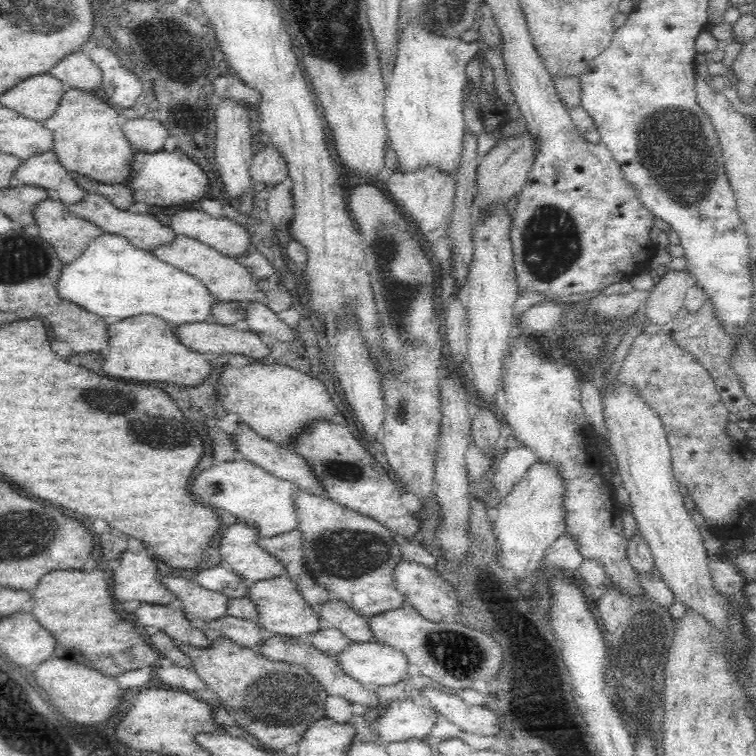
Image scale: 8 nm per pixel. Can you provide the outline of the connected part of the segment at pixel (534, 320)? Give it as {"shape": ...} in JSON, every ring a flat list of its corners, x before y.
{"shape":[[555,300,544,301,524,312,521,327,534,332,537,336,547,334,562,322,562,308]]}

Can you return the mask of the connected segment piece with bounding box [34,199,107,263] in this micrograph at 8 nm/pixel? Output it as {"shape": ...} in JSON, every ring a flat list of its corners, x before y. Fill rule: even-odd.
{"shape":[[46,199,36,206,42,237,50,240,62,261,76,261,88,245,107,232,90,219,80,217,62,199]]}

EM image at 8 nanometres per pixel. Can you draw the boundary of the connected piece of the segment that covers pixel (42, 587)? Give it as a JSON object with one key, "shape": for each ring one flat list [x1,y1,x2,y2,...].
{"shape":[[99,564,90,572,84,570,53,570,42,576,41,582,34,591,35,604,32,612,46,629,52,631,58,641,58,648,53,656,70,658,81,662,90,668,106,673,108,676,117,677,119,674,144,668,145,666,156,667,157,661,162,654,154,648,147,636,141,632,138,622,133,615,129,615,120,607,113,592,112,571,106,566]]}

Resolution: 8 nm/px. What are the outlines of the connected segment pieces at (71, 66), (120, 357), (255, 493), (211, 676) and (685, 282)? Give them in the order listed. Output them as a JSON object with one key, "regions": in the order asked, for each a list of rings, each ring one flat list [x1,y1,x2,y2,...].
{"regions":[[[86,52,72,54,56,65,50,73,61,78,66,87,99,94,104,84,104,73]],[[140,314,126,318,125,320,110,321,110,358,102,358,106,374,112,378,126,378,126,380,138,380,138,382,172,382,178,386,202,386,212,374,214,364,204,358,204,354,192,350,180,340,176,327,166,322,166,319,154,314]],[[246,458,216,463,214,468,204,470,196,480,196,494,200,494,206,502,212,502,212,506,228,510,236,518,253,519,262,537,300,528,302,520,298,496,301,492,302,487,296,482,279,478]],[[228,615,210,622,209,626,220,630,223,634,213,640,210,648,202,649,191,644,180,643,180,649,192,659,193,668,200,673,200,677,215,693,218,702,224,704,232,718,260,740,262,747,274,751,294,750,306,736,310,725,326,717,325,704,329,694,324,685,304,667,287,662,272,662,264,653,255,651,254,647,262,646,272,636,272,632,262,627,258,621]],[[682,270,661,272,660,281,648,296,648,304,643,308,648,323,663,325,685,304,686,291,692,283,692,276]]]}

